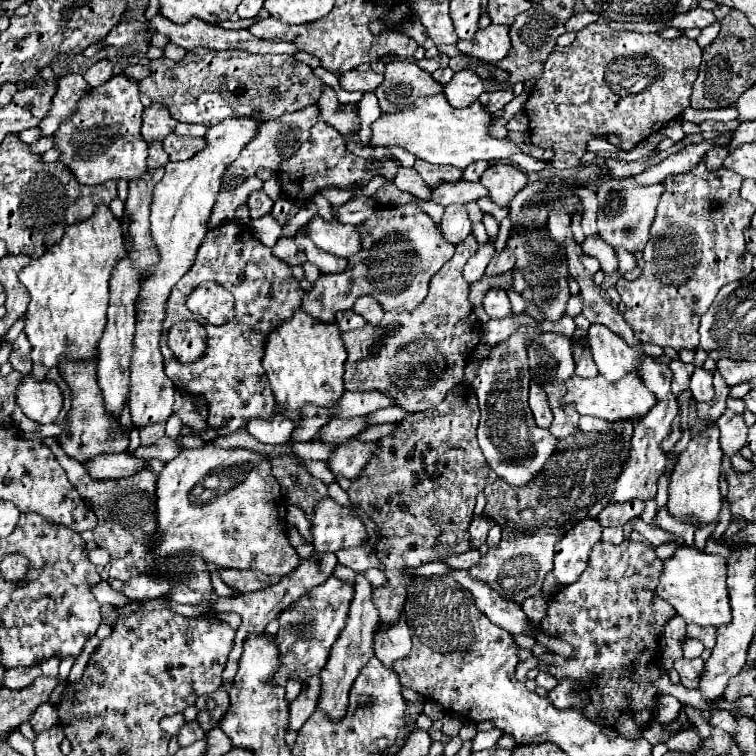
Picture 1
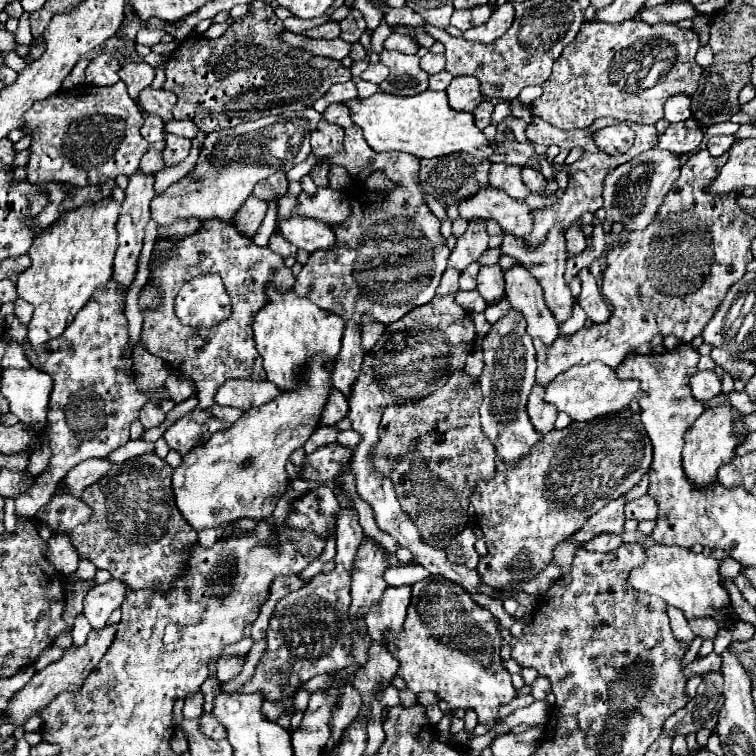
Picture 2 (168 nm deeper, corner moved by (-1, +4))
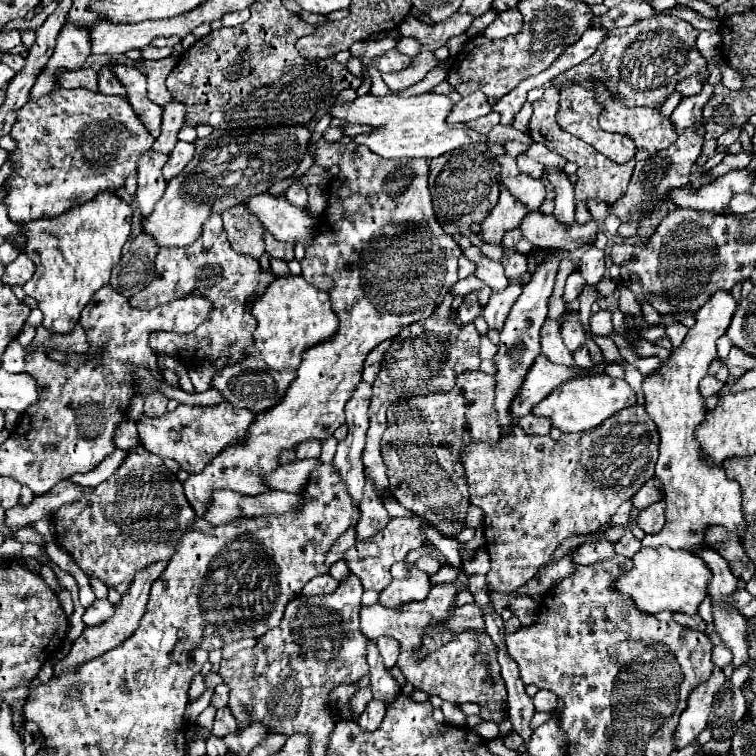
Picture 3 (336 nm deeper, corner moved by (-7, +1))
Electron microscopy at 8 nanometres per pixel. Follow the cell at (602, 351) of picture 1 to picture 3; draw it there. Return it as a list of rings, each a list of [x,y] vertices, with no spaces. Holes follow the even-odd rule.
[[[718,291],[706,305],[696,313],[696,325],[684,337],[682,345],[672,349],[670,357],[662,361],[662,367],[652,375],[644,377],[642,391],[646,397],[646,413],[658,427],[660,433],[660,457],[656,461],[656,477],[664,487],[664,503],[666,503],[666,525],[662,531],[654,535],[646,535],[642,539],[642,547],[660,547],[670,545],[672,549],[694,551],[700,547],[708,547],[704,535],[708,527],[720,525],[728,533],[744,539],[748,521],[742,511],[742,489],[736,481],[726,479],[724,469],[710,469],[710,465],[702,465],[698,445],[694,445],[694,427],[706,415],[706,401],[698,391],[698,383],[708,375],[710,363],[716,355],[716,339],[724,335],[730,325],[730,317],[734,315],[736,301],[730,293]]]

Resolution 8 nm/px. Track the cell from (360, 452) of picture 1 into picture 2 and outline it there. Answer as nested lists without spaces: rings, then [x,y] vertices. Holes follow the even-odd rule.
[[[338,444],[320,446],[320,450],[314,450],[304,458],[298,478],[318,482],[318,484],[330,482],[344,470],[350,458],[352,458],[352,448],[344,448]]]

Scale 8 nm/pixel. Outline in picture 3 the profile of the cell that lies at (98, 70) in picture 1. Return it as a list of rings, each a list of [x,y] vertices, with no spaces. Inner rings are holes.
[[[108,63],[98,71],[98,91],[104,95],[124,95],[124,85],[114,75],[114,65]]]

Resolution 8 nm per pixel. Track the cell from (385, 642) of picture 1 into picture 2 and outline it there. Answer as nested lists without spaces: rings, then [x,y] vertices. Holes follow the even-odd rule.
[[[388,586],[384,590],[384,596],[372,610],[366,614],[366,624],[368,624],[368,634],[372,640],[386,642],[388,632],[402,632],[402,624],[406,618],[406,608],[410,604],[410,586]]]

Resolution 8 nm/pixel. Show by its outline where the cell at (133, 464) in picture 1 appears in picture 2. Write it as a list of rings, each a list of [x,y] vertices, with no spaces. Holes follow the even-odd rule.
[[[88,460],[80,462],[80,466],[74,466],[68,476],[64,476],[64,482],[60,482],[60,492],[68,492],[72,496],[80,496],[84,488],[98,482],[106,472],[110,470],[110,462],[106,460]]]

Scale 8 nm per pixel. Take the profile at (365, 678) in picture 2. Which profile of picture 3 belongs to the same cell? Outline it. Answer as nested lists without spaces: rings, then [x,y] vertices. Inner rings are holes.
[[[380,637],[378,639],[378,651],[380,651],[382,659],[384,659],[386,669],[392,669],[396,665],[396,659],[398,659],[398,653],[400,653],[398,643],[394,639],[390,639],[390,637]]]

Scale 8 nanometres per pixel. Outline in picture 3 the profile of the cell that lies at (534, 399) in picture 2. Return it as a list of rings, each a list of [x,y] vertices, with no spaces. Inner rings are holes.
[[[534,413],[524,415],[522,419],[518,419],[518,423],[530,435],[550,435],[550,429],[552,429],[552,421],[550,419],[538,417]]]

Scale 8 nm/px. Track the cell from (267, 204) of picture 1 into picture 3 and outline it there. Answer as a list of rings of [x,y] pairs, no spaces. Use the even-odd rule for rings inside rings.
[[[236,205],[222,213],[224,229],[228,233],[232,249],[238,249],[238,253],[252,255],[254,259],[260,259],[264,253],[264,225],[258,221],[258,217],[246,207]]]

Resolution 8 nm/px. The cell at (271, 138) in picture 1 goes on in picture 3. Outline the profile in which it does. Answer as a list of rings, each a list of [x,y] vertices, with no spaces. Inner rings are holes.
[[[282,125],[262,133],[248,133],[248,131],[232,131],[232,129],[214,129],[206,139],[196,139],[196,153],[190,165],[168,181],[166,193],[156,203],[154,211],[146,221],[142,221],[144,233],[154,237],[162,247],[184,247],[190,245],[194,239],[202,235],[202,225],[212,213],[224,213],[226,209],[246,203],[250,197],[266,193],[270,185],[276,181],[288,179],[298,167],[308,149],[312,131],[306,125]]]

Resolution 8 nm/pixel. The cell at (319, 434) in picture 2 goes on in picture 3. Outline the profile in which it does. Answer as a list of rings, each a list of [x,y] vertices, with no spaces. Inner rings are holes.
[[[310,439],[310,441],[304,441],[302,445],[298,445],[296,449],[296,457],[298,459],[318,459],[322,453],[322,441],[320,439]]]

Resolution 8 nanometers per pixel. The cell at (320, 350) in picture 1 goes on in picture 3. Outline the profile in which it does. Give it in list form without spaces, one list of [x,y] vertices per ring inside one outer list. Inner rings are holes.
[[[296,275],[278,277],[266,293],[252,303],[252,315],[258,319],[258,327],[254,333],[254,347],[248,349],[248,355],[264,361],[274,371],[296,371],[306,349],[338,333],[338,317],[330,307],[328,293],[318,291]]]

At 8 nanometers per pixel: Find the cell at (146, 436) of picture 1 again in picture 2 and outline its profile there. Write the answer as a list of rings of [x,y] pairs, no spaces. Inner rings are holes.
[[[146,402],[140,410],[140,422],[144,428],[152,428],[152,426],[160,426],[164,422],[166,414],[160,410],[160,406],[156,406],[156,402]]]

